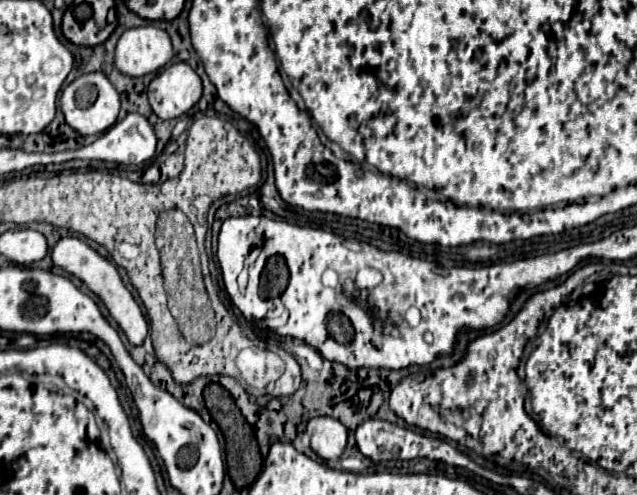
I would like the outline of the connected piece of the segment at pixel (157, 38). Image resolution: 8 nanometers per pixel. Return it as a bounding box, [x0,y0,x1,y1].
[115,26,171,76]

